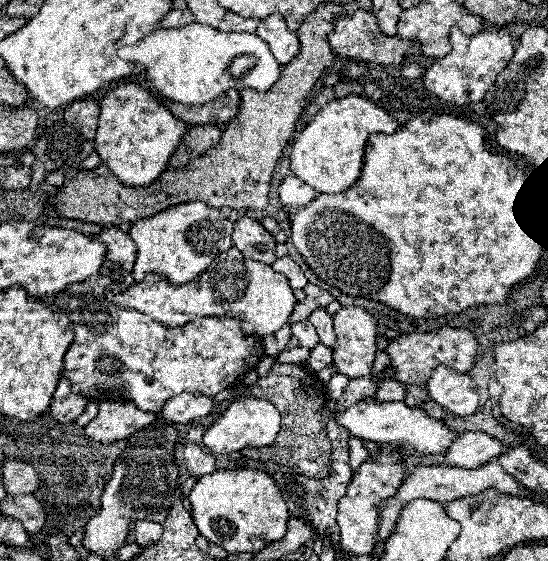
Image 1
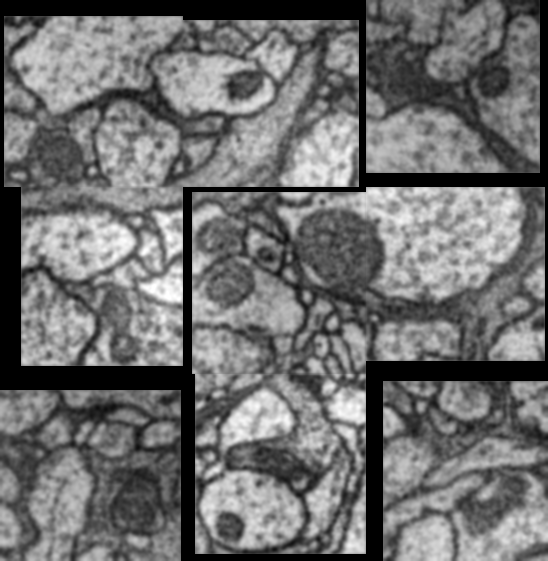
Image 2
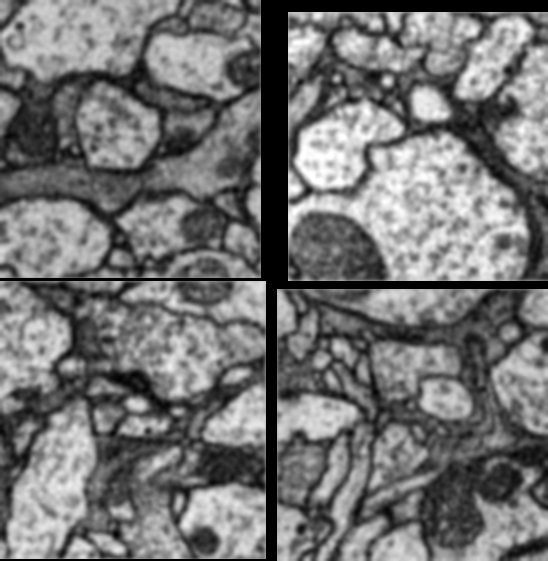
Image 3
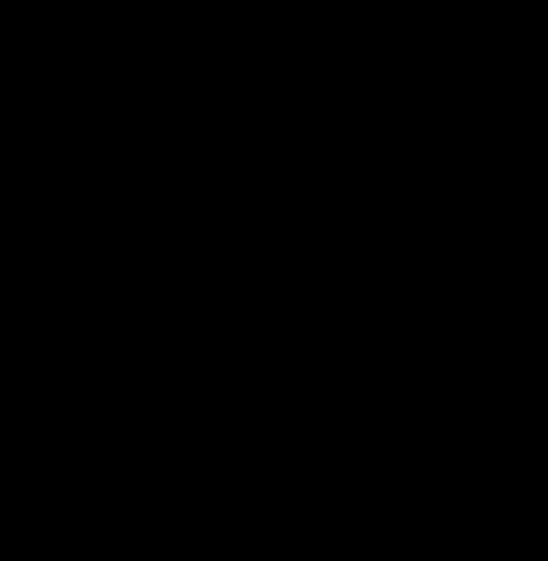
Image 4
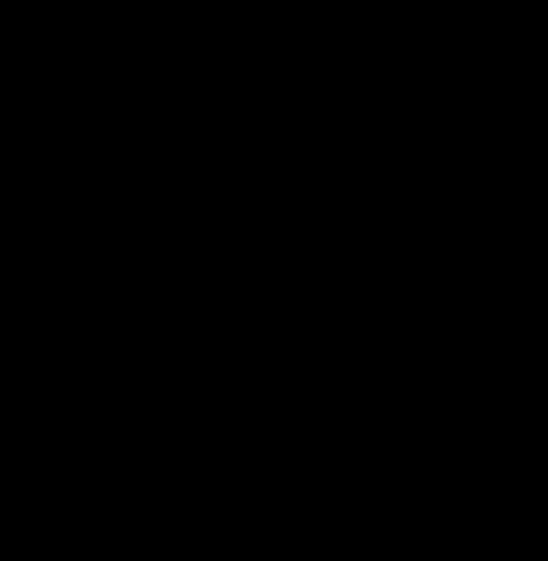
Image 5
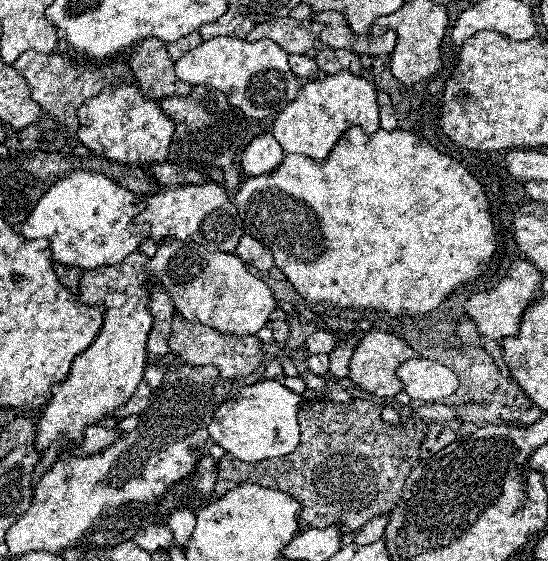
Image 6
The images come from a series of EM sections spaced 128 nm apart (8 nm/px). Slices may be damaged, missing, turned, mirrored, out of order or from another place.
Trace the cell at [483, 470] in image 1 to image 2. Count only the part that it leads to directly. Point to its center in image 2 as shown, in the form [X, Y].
[445, 500]

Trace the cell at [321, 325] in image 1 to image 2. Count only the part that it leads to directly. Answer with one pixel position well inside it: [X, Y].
[338, 349]

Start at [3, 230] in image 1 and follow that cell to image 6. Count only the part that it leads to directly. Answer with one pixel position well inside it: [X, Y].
[89, 221]

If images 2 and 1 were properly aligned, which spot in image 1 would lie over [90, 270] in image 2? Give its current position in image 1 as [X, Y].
[70, 279]

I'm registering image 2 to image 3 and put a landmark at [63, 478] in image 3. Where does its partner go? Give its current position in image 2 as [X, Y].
[70, 495]

